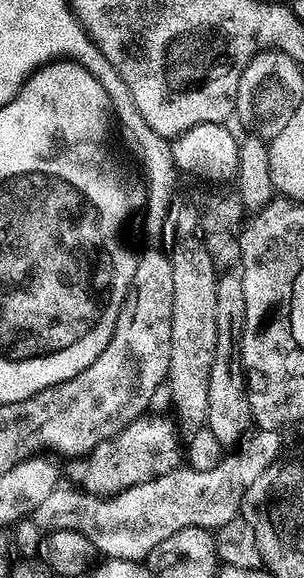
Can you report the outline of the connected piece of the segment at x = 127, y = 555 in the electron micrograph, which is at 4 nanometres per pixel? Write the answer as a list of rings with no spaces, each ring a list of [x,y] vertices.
[[[257,429],[252,435],[246,436],[236,451],[221,458],[220,463],[211,471],[195,471],[188,467],[178,467],[167,475],[159,475],[147,483],[139,483],[127,491],[117,493],[114,497],[96,497],[80,488],[65,489],[58,487],[39,503],[39,507],[31,515],[31,520],[46,534],[55,531],[75,531],[91,542],[98,554],[119,561],[144,562],[145,556],[156,554],[159,543],[163,539],[171,539],[175,531],[183,531],[183,527],[199,527],[217,531],[222,525],[236,518],[241,511],[241,500],[245,492],[263,475],[263,471],[279,455],[279,443],[282,434],[272,429]]]

